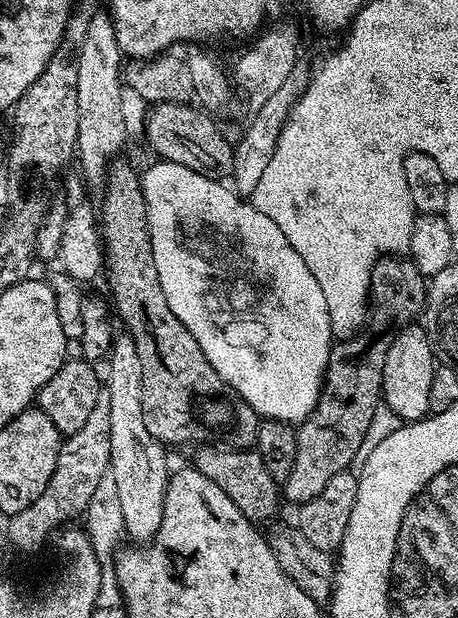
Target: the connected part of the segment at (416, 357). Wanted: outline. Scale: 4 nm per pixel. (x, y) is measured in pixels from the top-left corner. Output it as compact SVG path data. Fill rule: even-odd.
M405 325L395 332L383 352L382 381L380 393L383 406L389 407L402 421L423 419L429 414L430 381L434 381L434 369L438 355L433 340L423 326Z

